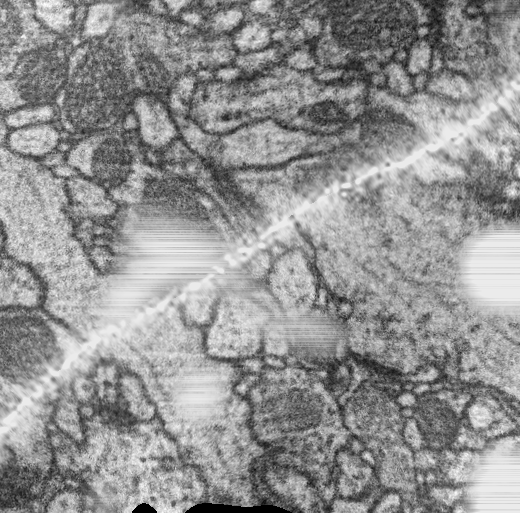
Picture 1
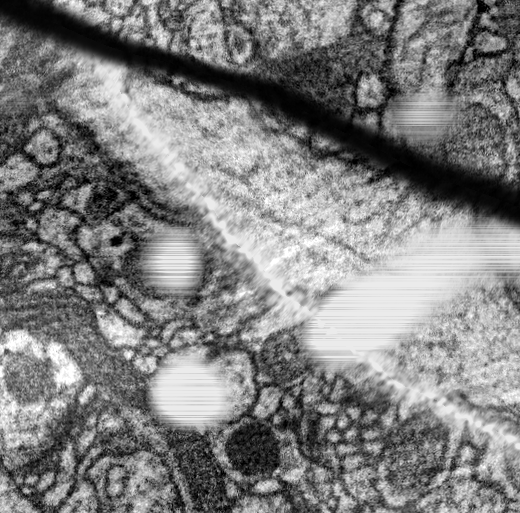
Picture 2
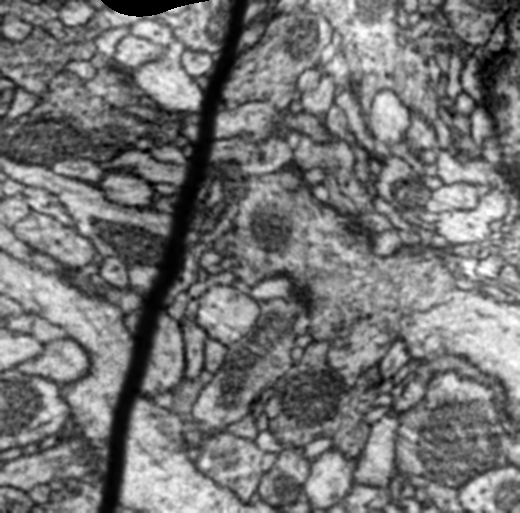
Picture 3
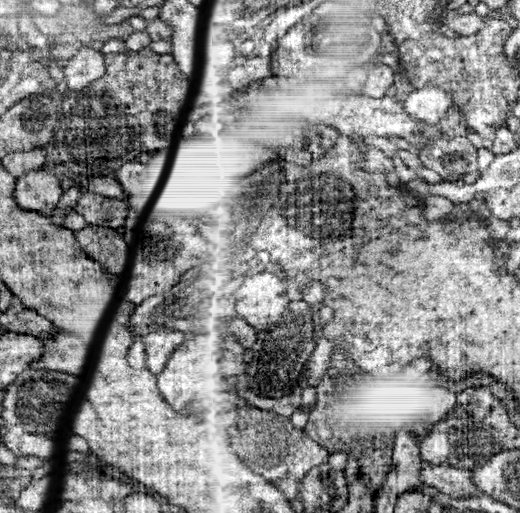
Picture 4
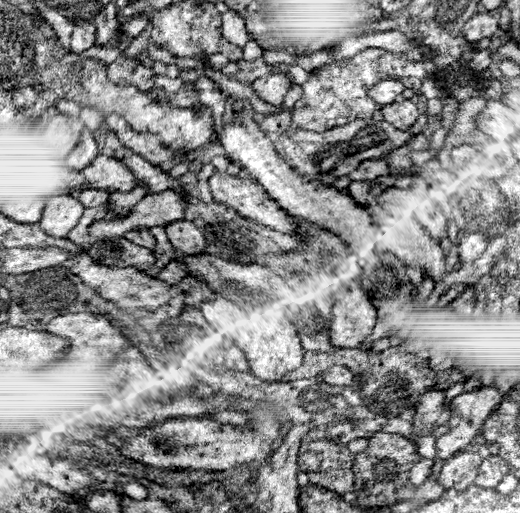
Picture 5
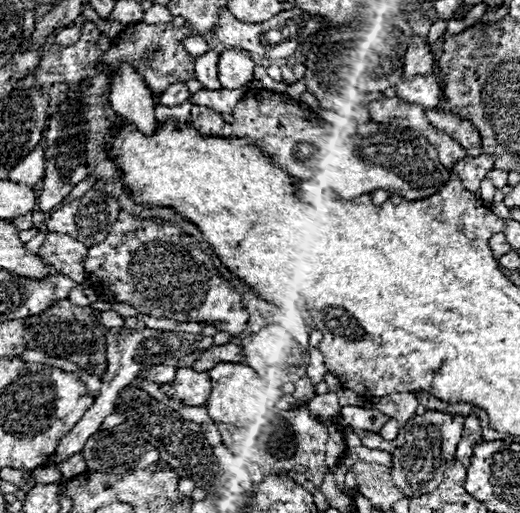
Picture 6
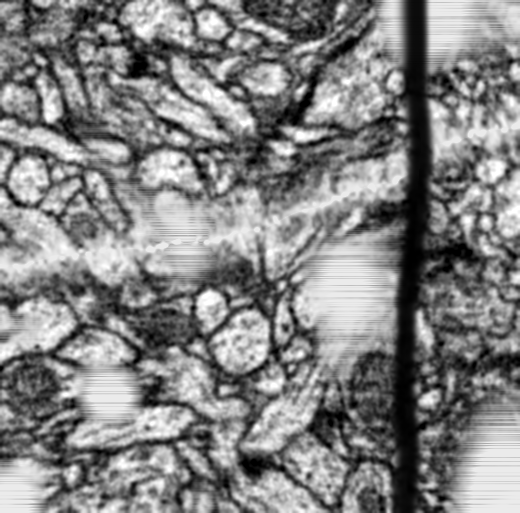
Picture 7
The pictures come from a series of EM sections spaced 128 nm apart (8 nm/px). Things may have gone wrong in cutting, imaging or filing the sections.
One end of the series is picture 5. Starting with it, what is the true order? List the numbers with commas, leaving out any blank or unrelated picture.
5, 7, 3, 4, 1, 6, 2

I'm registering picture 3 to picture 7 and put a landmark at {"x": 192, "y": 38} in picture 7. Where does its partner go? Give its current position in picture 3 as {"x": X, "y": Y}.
{"x": 183, "y": 67}

